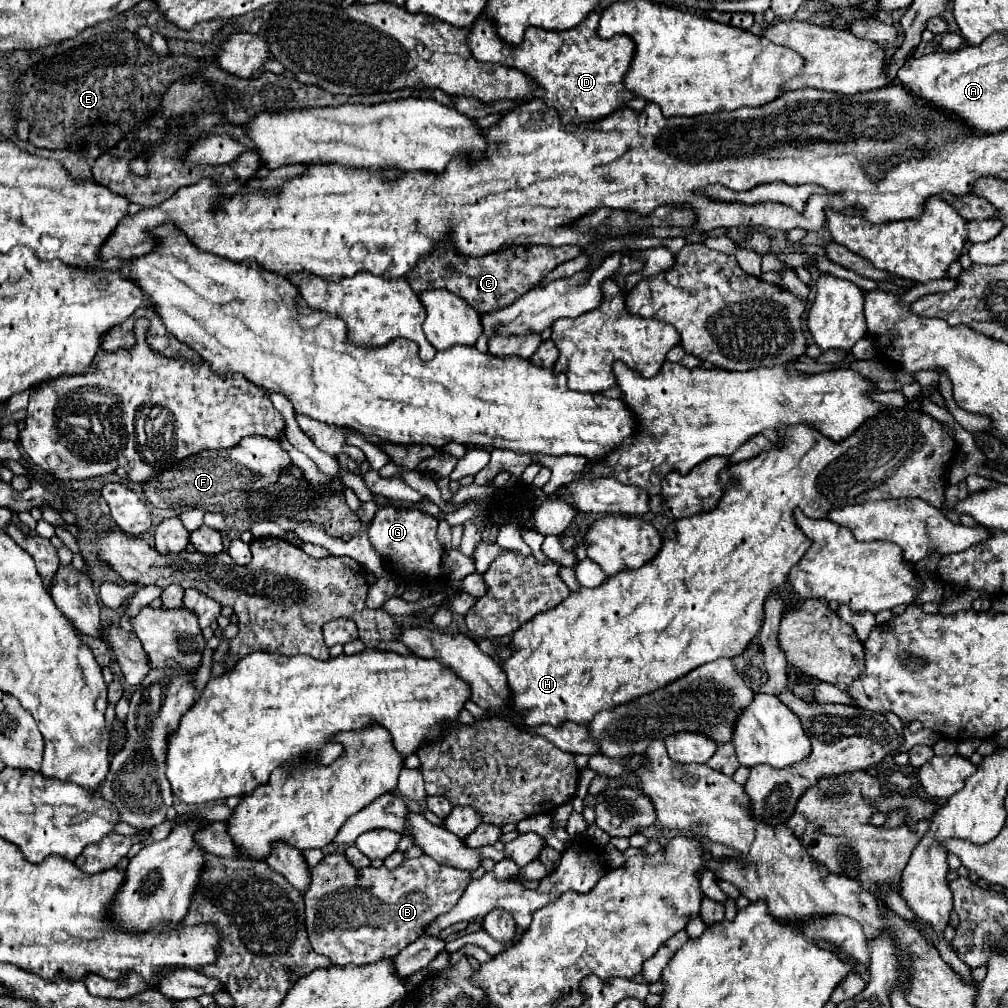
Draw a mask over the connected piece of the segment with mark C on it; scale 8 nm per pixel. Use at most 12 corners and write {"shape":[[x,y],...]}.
{"shape":[[440,244],[406,278],[446,288],[484,314],[510,306],[574,246],[538,246],[538,262],[502,252],[462,260]]}

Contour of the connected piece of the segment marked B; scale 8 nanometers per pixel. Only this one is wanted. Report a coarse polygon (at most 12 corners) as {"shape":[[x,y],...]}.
{"shape":[[428,856],[310,868],[312,948],[334,966],[396,956],[454,908],[470,870]]}

